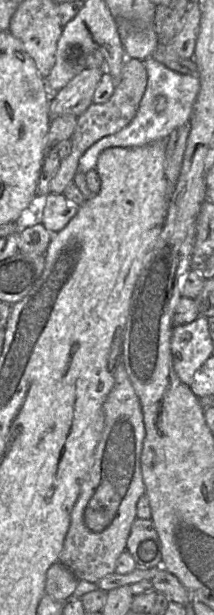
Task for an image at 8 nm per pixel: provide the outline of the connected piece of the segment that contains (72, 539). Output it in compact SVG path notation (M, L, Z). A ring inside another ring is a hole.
M123 362L115 371L115 383L104 404L104 428L94 453L90 472L82 484L80 495L71 513L70 527L65 537L59 561L68 567L78 580L96 583L115 572L120 555L126 550L132 524L137 518L137 502L145 494L141 469L141 454L145 426L139 398L132 386Z

